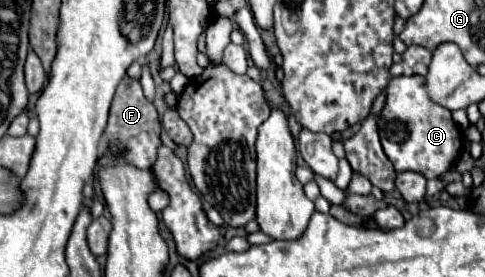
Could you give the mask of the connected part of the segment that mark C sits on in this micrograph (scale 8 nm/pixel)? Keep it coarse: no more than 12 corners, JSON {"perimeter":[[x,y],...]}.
{"perimeter":[[391,77],[379,135],[395,171],[449,171],[463,139],[425,77]]}

